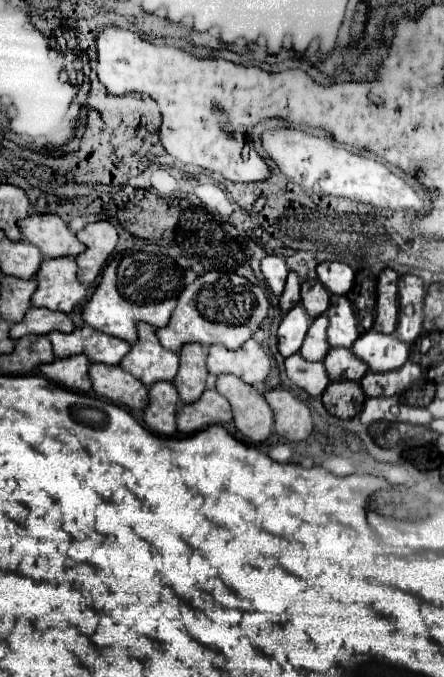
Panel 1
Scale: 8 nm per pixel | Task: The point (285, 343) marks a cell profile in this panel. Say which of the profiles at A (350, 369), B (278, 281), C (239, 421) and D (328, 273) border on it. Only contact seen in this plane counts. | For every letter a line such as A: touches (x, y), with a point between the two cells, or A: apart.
A: apart
B: apart
C: apart
D: apart

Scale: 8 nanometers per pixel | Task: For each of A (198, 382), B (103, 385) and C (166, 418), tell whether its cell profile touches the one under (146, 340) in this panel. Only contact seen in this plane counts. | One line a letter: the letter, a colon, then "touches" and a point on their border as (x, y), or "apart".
A: touches (178, 366)
B: touches (132, 375)
C: touches (159, 381)

